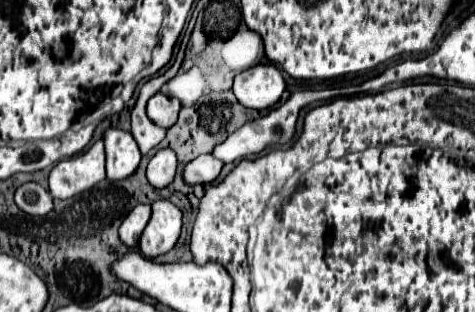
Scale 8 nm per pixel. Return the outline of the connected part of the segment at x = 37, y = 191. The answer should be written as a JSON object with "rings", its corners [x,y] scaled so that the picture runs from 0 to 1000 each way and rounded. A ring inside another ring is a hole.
{"rings":[[[59,583],[59,590],[46,590],[38,609],[34,609],[34,660],[63,686],[63,692],[97,692],[105,673],[109,673],[109,628],[97,603],[88,603],[84,590],[76,583]]]}

